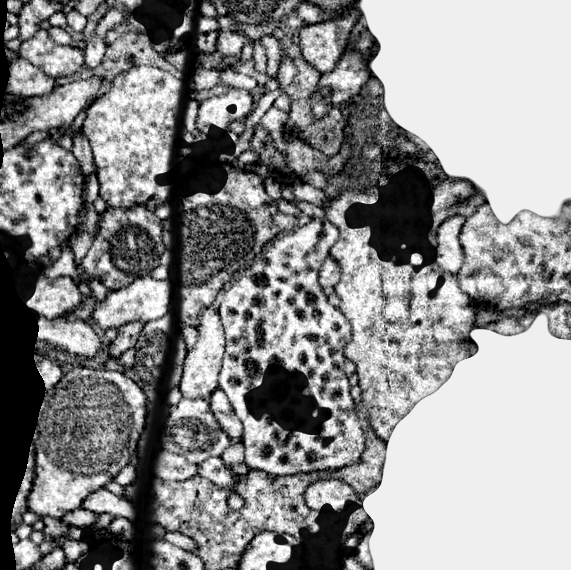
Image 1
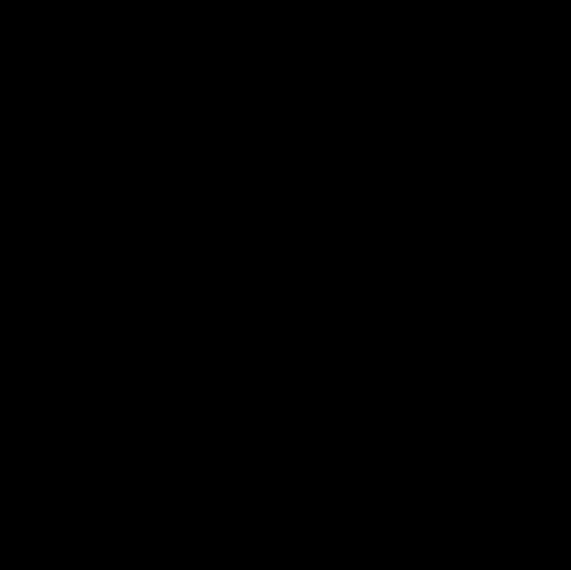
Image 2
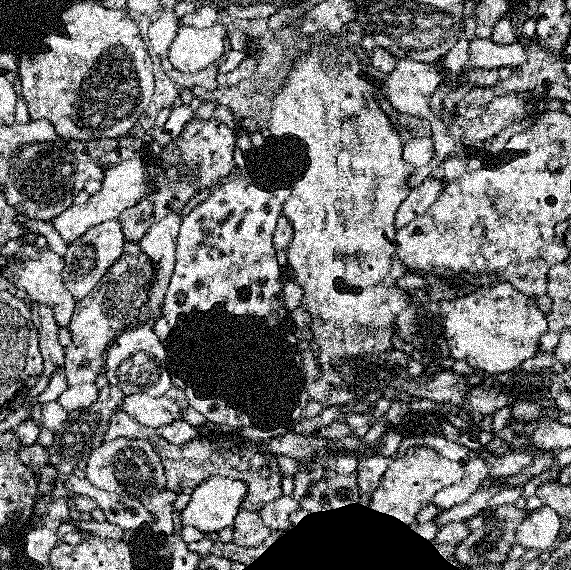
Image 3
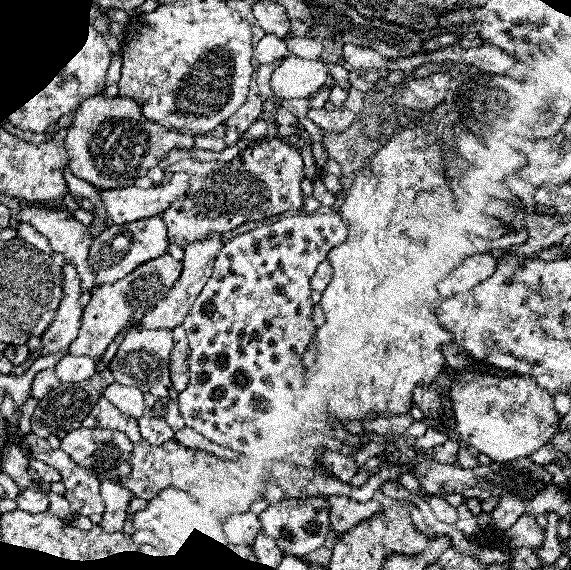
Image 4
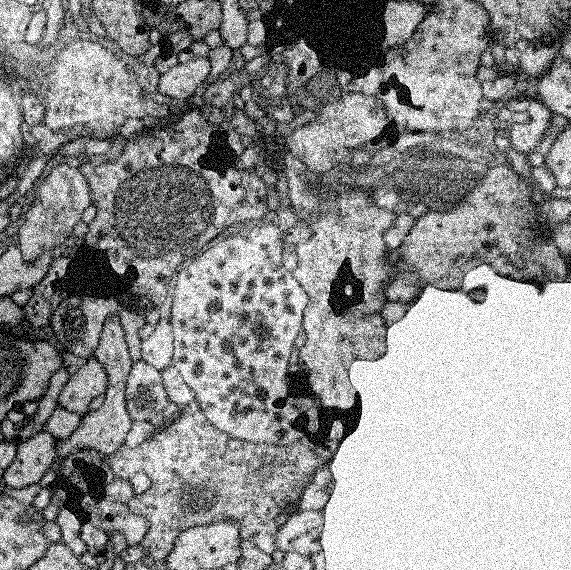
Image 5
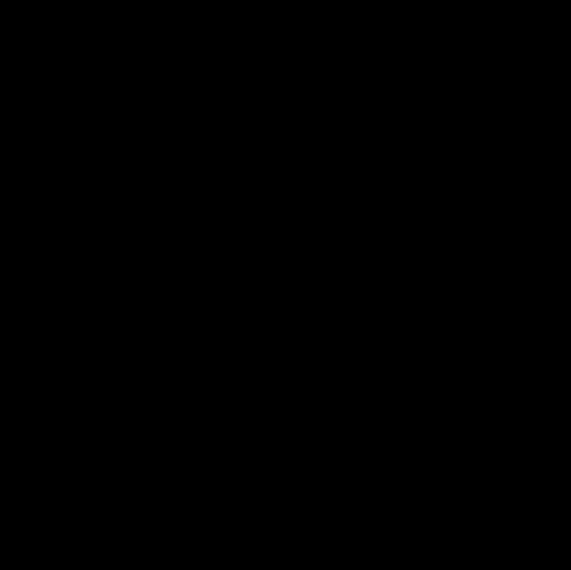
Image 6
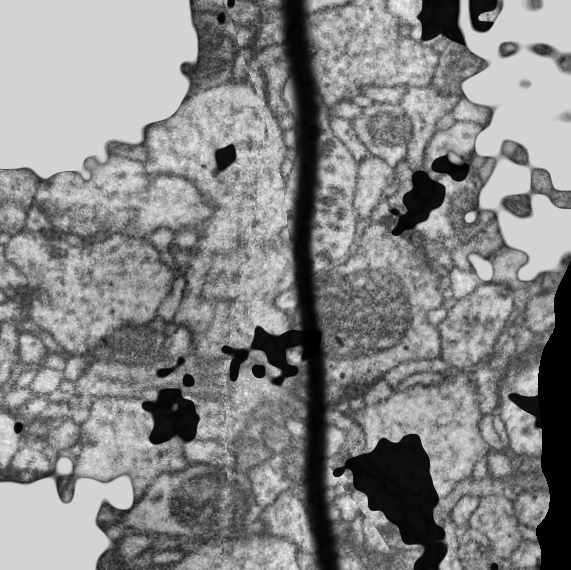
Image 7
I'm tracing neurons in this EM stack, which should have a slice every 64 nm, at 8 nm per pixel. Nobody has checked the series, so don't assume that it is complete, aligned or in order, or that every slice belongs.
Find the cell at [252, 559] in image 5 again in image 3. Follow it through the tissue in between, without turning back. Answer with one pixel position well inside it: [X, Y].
[249, 532]

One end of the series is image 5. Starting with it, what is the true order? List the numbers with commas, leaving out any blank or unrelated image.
5, 7, 1, 4, 3

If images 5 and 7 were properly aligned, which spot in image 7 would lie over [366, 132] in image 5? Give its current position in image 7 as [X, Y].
[202, 398]

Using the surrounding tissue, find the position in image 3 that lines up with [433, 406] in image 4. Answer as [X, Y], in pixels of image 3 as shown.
[420, 340]

